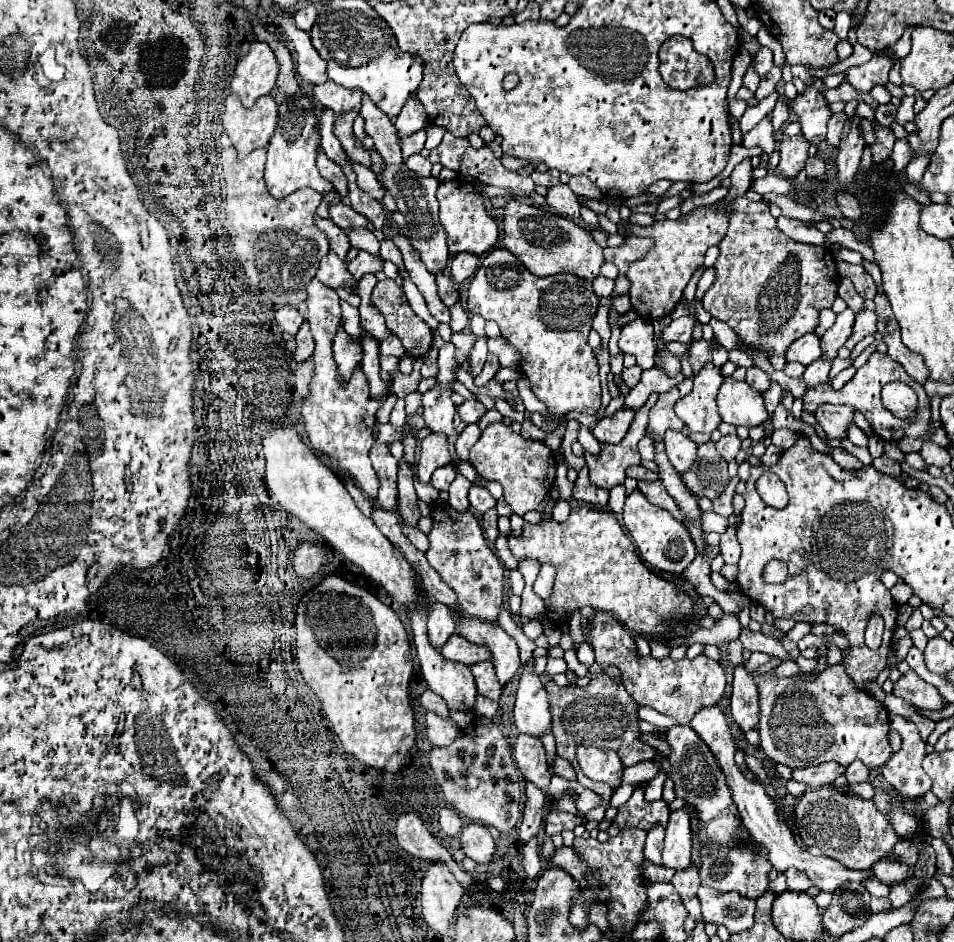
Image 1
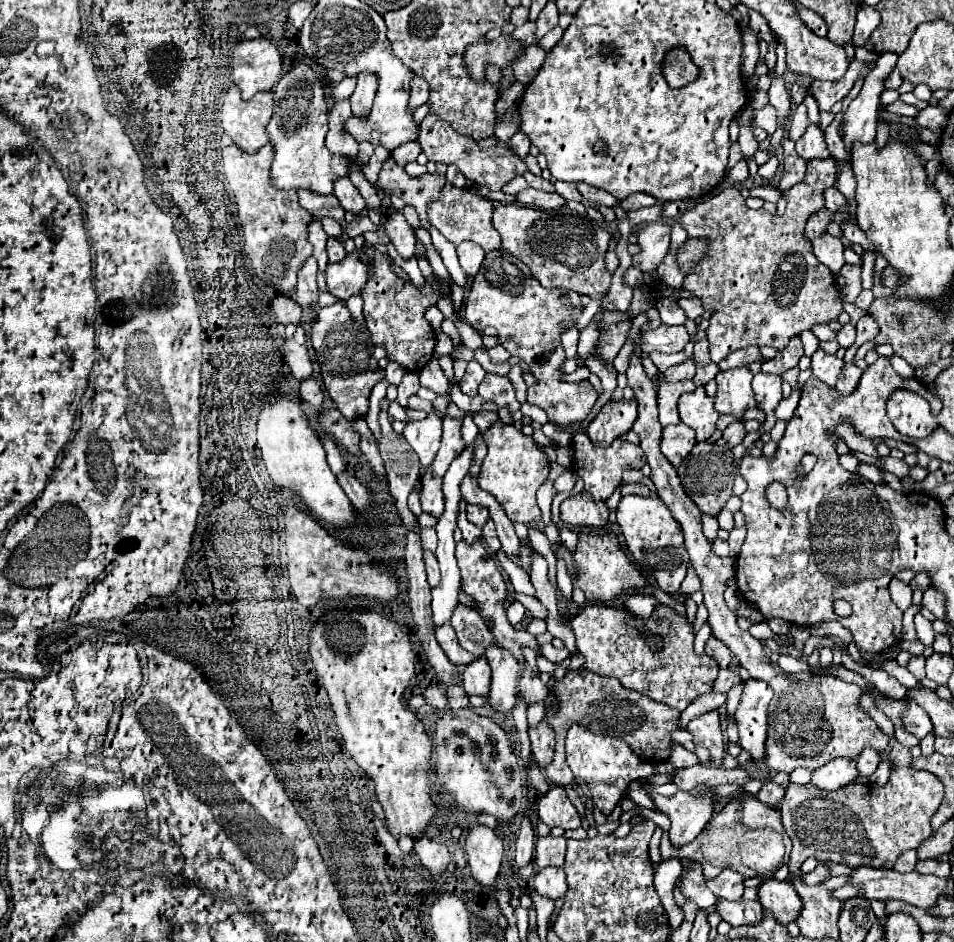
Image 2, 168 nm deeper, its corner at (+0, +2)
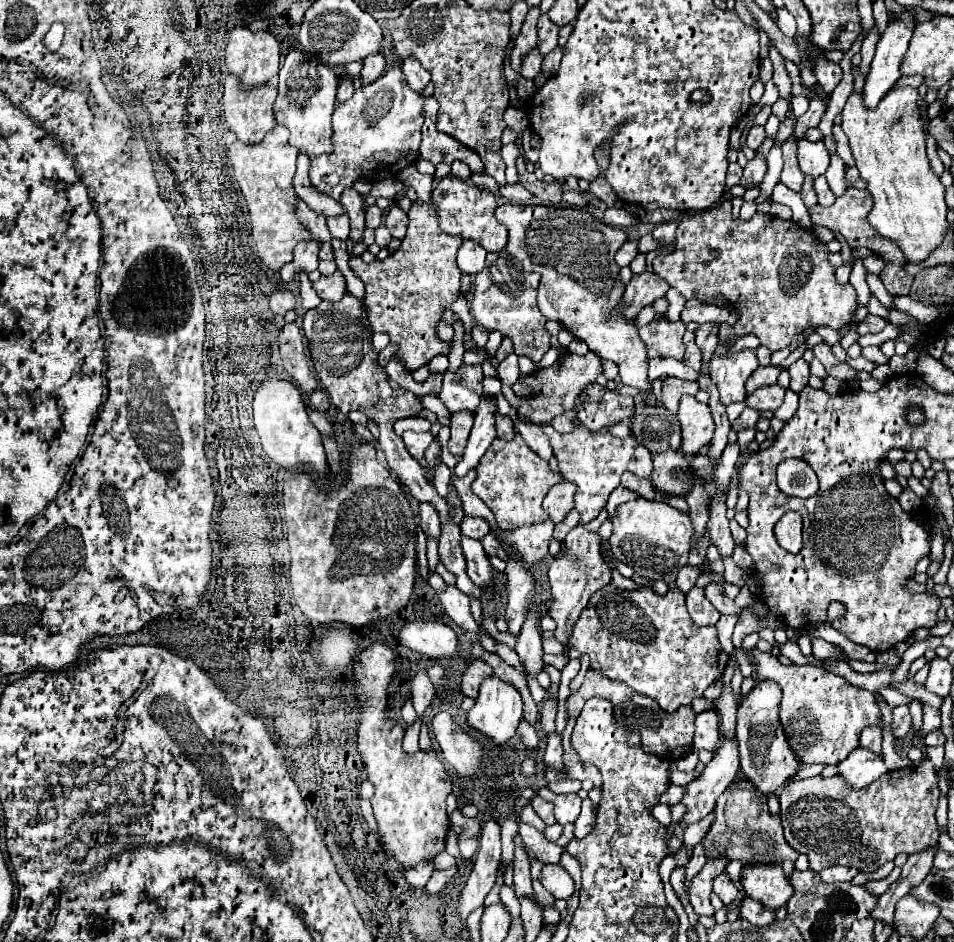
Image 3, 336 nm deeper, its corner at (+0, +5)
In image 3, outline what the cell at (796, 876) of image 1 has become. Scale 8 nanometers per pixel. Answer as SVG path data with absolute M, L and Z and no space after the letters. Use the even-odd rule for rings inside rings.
M830 866L820 870L820 878L824 878L824 882L850 882L856 874L858 870L846 866Z

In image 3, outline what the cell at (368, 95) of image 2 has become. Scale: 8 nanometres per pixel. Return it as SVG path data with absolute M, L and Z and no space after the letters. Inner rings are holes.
M372 54L372 56L364 58L360 80L368 82L368 84L374 82L374 80L378 80L384 74L384 66L386 66L386 60L384 60L382 54Z

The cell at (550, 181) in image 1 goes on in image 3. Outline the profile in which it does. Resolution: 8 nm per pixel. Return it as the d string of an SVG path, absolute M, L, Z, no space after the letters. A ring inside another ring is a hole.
M522 157L516 160L516 168L518 168L520 184L524 184L524 188L528 188L534 196L538 196L538 198L540 198L544 204L548 204L548 206L558 206L558 204L560 204L562 188L558 182L546 183L536 180L534 174L528 174L526 162Z

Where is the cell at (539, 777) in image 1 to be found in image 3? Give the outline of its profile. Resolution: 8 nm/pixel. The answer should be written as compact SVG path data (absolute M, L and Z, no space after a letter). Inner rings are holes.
M542 786L538 790L538 796L542 796L544 800L550 800L556 808L556 820L564 826L568 822L576 822L578 814L580 814L580 796L578 794L554 794L548 786Z

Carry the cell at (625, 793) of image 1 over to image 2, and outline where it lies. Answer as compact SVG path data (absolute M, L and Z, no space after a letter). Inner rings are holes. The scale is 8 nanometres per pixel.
M708 787L704 793L696 791L694 795L690 791L678 791L672 797L662 795L650 795L650 797L658 805L658 809L666 813L672 821L670 841L674 847L682 847L690 843L694 837L698 837L714 811L712 787Z

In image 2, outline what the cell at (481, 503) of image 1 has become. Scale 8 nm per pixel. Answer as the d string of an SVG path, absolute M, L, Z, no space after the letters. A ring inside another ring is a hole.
M466 505L466 517L476 527L484 527L488 521L488 509L484 509L480 505Z

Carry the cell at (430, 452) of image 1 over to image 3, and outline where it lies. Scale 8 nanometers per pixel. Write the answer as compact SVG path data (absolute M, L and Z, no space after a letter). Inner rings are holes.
M456 412L452 414L452 422L450 422L450 430L452 430L452 436L448 440L448 450L450 454L462 454L464 452L464 446L468 442L468 434L470 434L470 428L472 428L472 412Z

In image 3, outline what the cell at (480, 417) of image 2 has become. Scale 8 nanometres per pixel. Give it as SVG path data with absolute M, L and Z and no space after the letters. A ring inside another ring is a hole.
M500 412L494 414L494 420L496 420L496 434L498 434L498 438L504 438L504 440L512 438L512 434L514 434L512 420L508 416L502 416Z

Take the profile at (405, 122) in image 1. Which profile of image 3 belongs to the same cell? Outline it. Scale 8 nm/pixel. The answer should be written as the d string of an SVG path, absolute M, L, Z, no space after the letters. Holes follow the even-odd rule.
M406 58L402 62L402 70L406 74L406 80L408 80L408 86L416 92L422 92L428 84L430 84L430 72L424 70L420 66L420 62L416 62L416 58Z

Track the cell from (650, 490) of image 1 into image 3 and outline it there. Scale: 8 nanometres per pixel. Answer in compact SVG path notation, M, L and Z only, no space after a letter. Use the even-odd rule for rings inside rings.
M618 486L618 488L612 492L612 496L608 498L608 504L606 504L610 518L614 516L616 506L620 506L620 504L624 504L624 502L628 502L628 500L636 500L636 498L638 498L638 494L636 494L636 492L632 492L632 490L624 488L624 486Z

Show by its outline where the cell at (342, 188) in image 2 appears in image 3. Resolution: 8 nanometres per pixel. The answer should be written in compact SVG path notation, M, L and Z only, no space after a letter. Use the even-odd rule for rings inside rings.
M346 188L342 192L340 204L346 208L346 214L350 216L350 238L354 242L360 242L364 232L364 196L358 194L354 188Z

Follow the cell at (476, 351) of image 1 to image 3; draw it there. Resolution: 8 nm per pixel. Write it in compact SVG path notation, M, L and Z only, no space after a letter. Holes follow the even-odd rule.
M462 364L456 372L446 372L444 374L444 384L440 392L440 400L450 412L460 412L460 410L470 410L474 412L480 398L482 398L482 366L466 366Z

